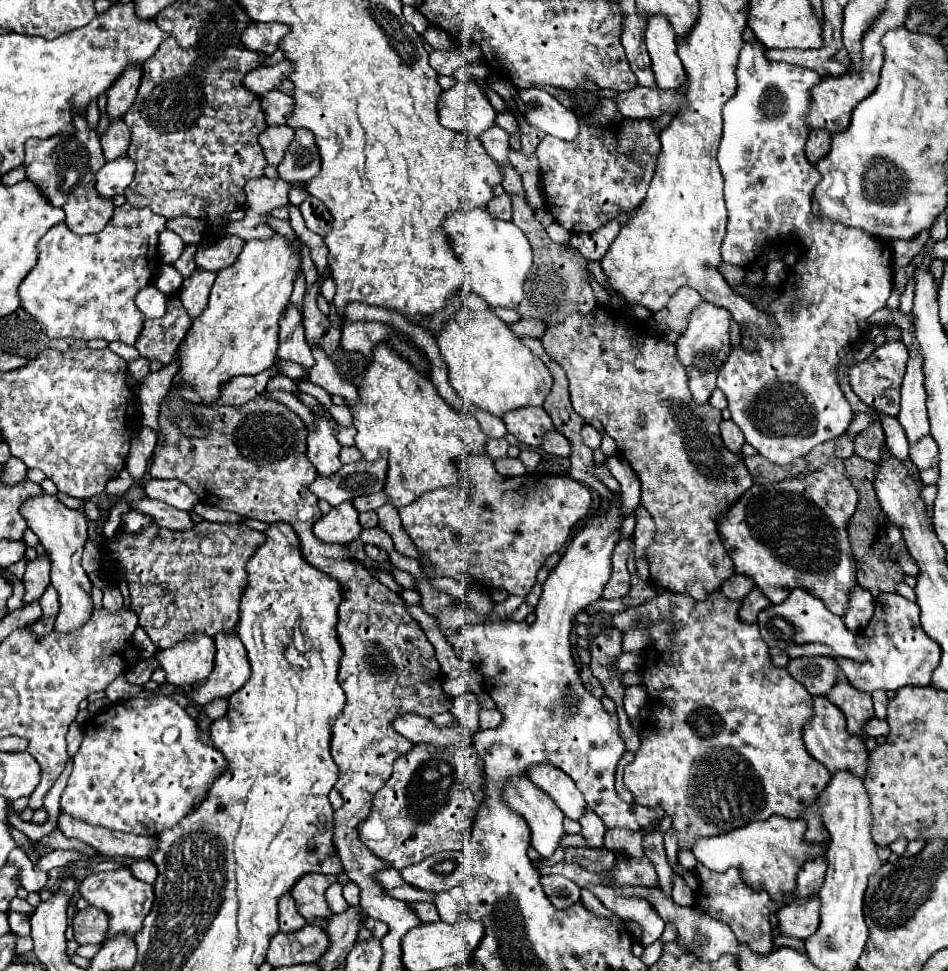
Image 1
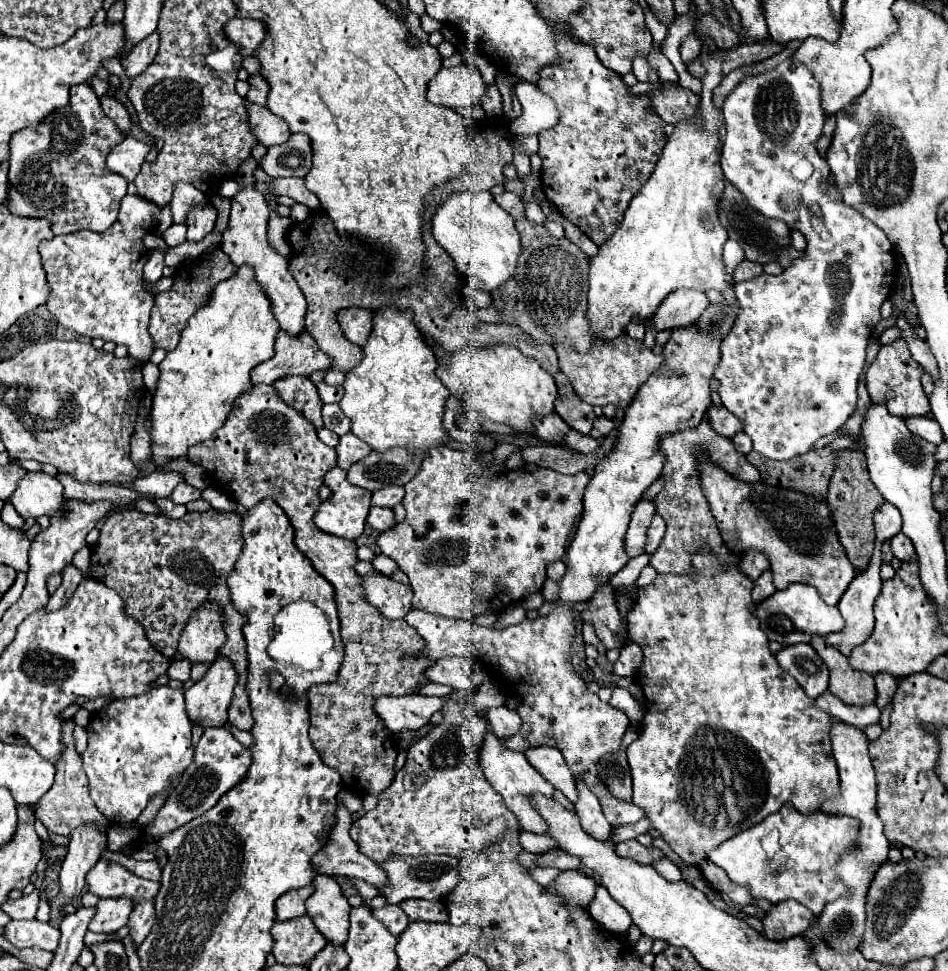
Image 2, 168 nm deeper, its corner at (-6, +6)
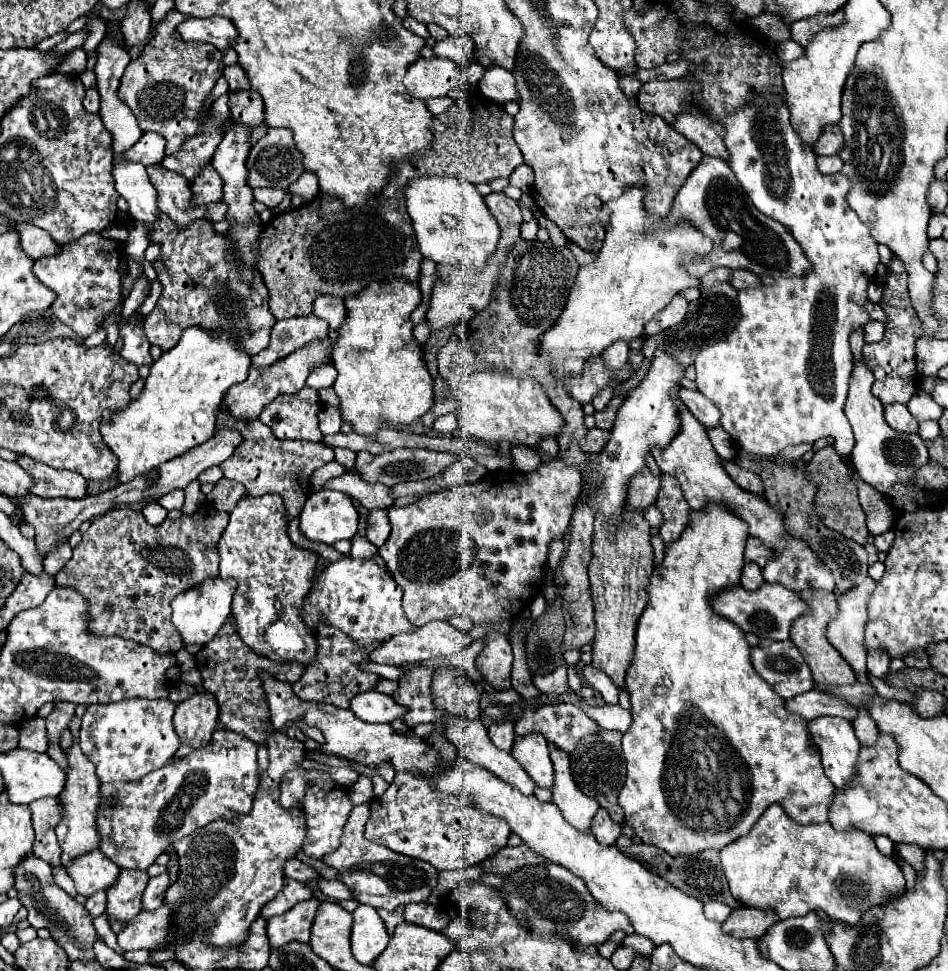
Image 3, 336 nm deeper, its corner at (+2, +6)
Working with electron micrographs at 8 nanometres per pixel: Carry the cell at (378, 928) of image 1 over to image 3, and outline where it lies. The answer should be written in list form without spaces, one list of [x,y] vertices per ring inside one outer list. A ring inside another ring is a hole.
[[[400,908],[400,912],[398,912],[398,910],[392,910],[392,912],[378,910],[378,914],[380,914],[380,918],[384,920],[384,924],[386,924],[386,930],[388,930],[388,934],[390,934],[390,936],[394,934],[394,928],[398,926],[398,922],[404,922],[402,910],[404,910],[404,908]]]

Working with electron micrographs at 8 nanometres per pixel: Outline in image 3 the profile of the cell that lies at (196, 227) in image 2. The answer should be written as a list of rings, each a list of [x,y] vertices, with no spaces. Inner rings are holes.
[[[148,166],[152,184],[158,190],[158,206],[166,216],[172,216],[172,222],[178,226],[188,226],[192,220],[212,220],[220,222],[226,214],[226,204],[192,204],[192,192],[184,176],[178,176],[170,170],[158,170]]]

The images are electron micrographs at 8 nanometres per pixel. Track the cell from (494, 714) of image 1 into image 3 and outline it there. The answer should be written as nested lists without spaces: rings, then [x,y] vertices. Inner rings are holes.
[[[492,720],[488,726],[488,736],[500,750],[510,752],[514,746],[514,724],[510,720]]]

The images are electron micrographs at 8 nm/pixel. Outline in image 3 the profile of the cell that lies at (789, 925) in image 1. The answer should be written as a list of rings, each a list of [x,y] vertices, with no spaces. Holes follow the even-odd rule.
[[[740,908],[730,914],[724,922],[724,932],[732,934],[734,938],[762,938],[770,926],[774,926],[780,918],[772,908]]]

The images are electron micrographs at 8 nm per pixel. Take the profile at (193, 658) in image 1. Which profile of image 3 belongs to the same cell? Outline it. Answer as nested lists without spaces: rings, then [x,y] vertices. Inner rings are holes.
[[[214,578],[214,580],[206,580],[204,584],[196,586],[196,588],[182,592],[180,596],[176,596],[172,600],[172,610],[174,610],[172,612],[172,624],[180,632],[184,644],[204,646],[216,636],[220,626],[230,618],[230,604],[232,604],[234,590],[236,590],[234,580]]]

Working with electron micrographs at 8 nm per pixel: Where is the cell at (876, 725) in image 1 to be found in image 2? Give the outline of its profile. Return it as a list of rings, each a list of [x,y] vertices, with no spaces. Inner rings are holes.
[[[824,692],[822,696],[818,696],[814,700],[816,708],[828,712],[832,718],[846,722],[846,724],[854,724],[856,728],[864,730],[870,724],[878,724],[880,722],[880,710],[876,704],[870,706],[848,706],[844,704],[840,698],[832,696],[830,692]]]

